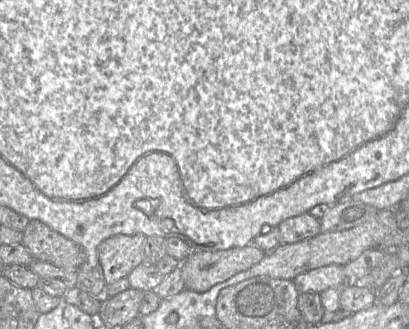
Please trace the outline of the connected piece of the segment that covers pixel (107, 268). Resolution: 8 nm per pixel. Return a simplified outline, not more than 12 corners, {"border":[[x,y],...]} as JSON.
{"border":[[118,234],[99,244],[107,285],[143,263],[146,238]]}

